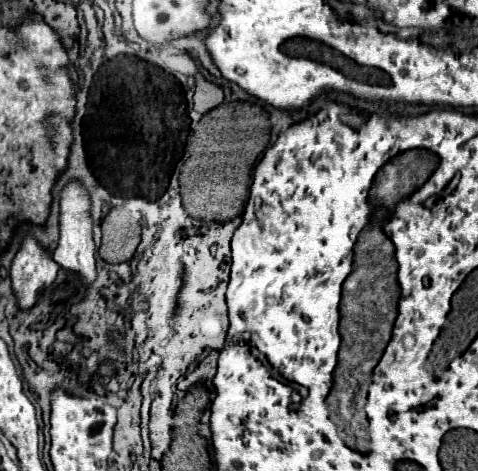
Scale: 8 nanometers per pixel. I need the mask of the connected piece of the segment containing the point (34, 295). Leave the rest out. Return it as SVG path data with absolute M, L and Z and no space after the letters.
M26 236L10 268L12 292L18 308L30 310L36 306L42 294L54 284L58 270L60 268L54 264L50 254L46 254L32 236Z

